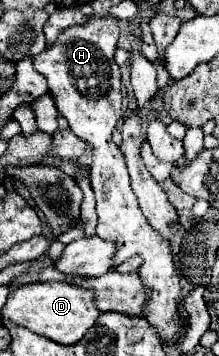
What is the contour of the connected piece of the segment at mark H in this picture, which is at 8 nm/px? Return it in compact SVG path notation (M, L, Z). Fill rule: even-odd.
M89 17L87 23L67 27L49 49L37 53L33 57L33 67L47 79L55 107L67 119L69 129L77 137L87 141L93 149L91 187L97 199L97 235L105 241L115 243L117 247L110 271L135 256L135 253L143 257L143 265L137 273L141 275L143 283L151 287L151 303L147 305L145 319L157 327L163 339L175 339L181 335L185 325L177 313L177 297L181 297L181 285L173 265L171 245L163 243L163 239L159 239L159 235L155 235L155 231L147 227L147 219L139 211L139 203L129 185L125 159L111 139L115 125L125 117L121 97L121 73L119 65L113 59L119 35L121 29L117 17Z

